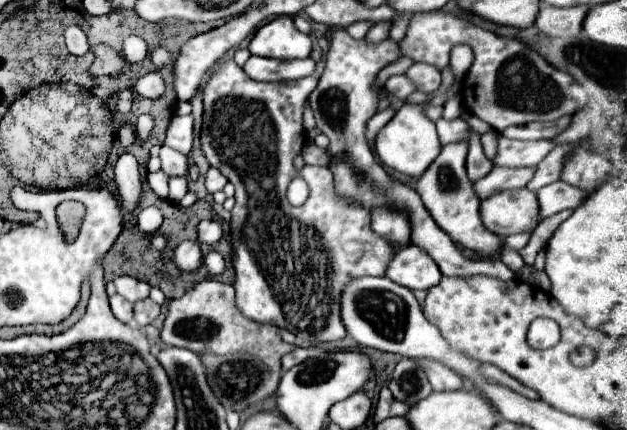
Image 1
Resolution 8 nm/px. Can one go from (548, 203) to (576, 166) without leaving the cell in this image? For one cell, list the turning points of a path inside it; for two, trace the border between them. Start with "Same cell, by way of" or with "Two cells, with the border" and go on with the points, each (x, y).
Two cells, with the border (562, 179), (565, 182), (567, 182), (567, 184), (571, 184), (571, 186), (575, 186), (575, 188), (587, 191), (588, 193)

